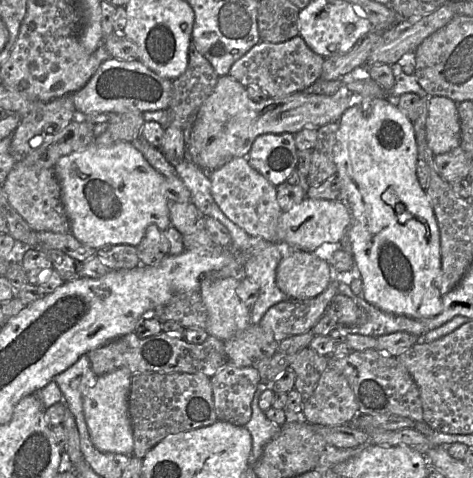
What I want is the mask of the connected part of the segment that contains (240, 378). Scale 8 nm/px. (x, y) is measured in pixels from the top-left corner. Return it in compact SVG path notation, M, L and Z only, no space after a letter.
M227 363L210 379L217 418L236 426L245 427L251 419L252 401L260 383L258 370L253 366L237 368L231 363Z

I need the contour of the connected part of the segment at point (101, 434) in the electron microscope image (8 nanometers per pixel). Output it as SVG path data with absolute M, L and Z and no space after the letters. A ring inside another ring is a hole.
M122 367L98 376L94 386L83 398L83 410L94 446L103 452L132 454L134 449L133 428L129 415L129 392L133 373Z

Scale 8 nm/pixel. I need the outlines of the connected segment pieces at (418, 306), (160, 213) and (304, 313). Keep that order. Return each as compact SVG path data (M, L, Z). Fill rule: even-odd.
M389 98L364 99L361 103L355 103L345 110L339 120L339 129L334 146L334 161L337 166L337 175L345 189L345 201L341 202L347 203L351 211L350 238L353 245L355 264L359 267L363 280L364 299L383 312L407 316L415 320L440 314L442 311L440 232L429 198L421 188L416 175L418 147L414 122L398 108L396 101Z
M122 141L111 146L92 142L82 150L62 156L54 170L61 185L70 232L78 241L95 250L118 244L137 247L146 236L149 225L156 225L160 231L166 231L171 226L169 201L163 194L165 177L147 162L132 142Z
M331 281L328 287L314 298L302 301L288 299L273 305L258 325L277 342L306 333L312 330L338 293L338 282Z

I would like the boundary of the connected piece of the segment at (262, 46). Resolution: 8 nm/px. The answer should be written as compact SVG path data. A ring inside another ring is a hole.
M298 35L281 43L260 41L234 62L229 75L244 87L258 85L270 98L280 98L302 92L320 79L324 58L312 51Z

